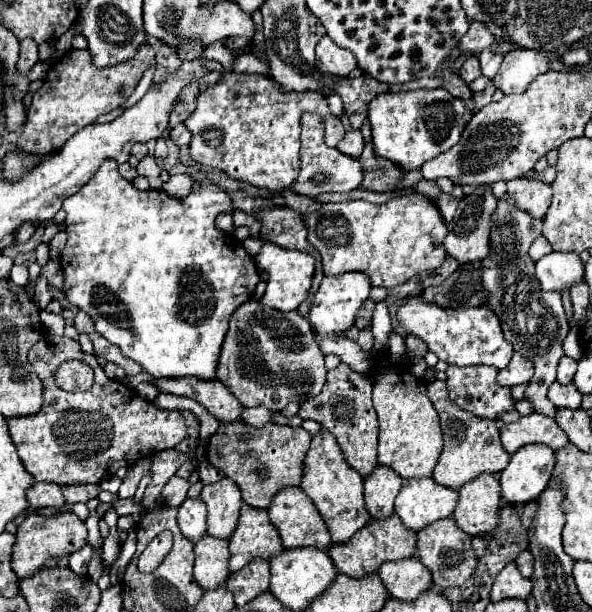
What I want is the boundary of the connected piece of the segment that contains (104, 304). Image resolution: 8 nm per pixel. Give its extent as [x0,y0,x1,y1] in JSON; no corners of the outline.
[60,159,260,379]

